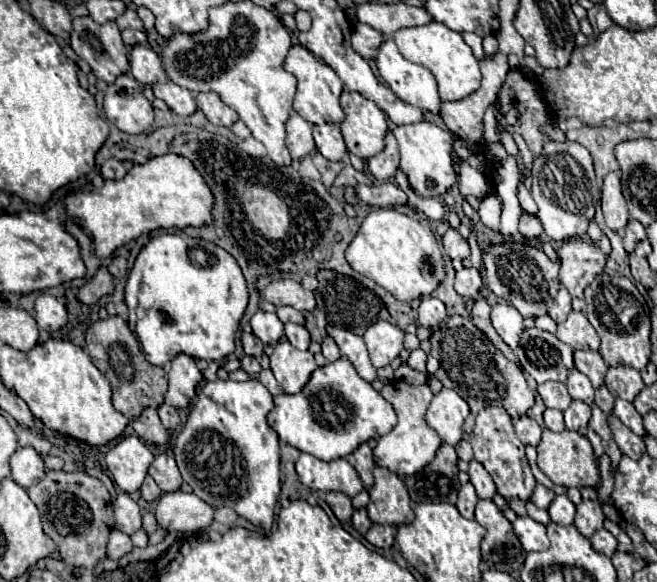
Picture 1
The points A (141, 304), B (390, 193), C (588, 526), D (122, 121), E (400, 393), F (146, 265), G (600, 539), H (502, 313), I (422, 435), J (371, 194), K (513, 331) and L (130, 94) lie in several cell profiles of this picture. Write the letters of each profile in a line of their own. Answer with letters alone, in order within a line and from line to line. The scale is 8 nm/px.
A F
B J
C
D L
E I
G
H K

